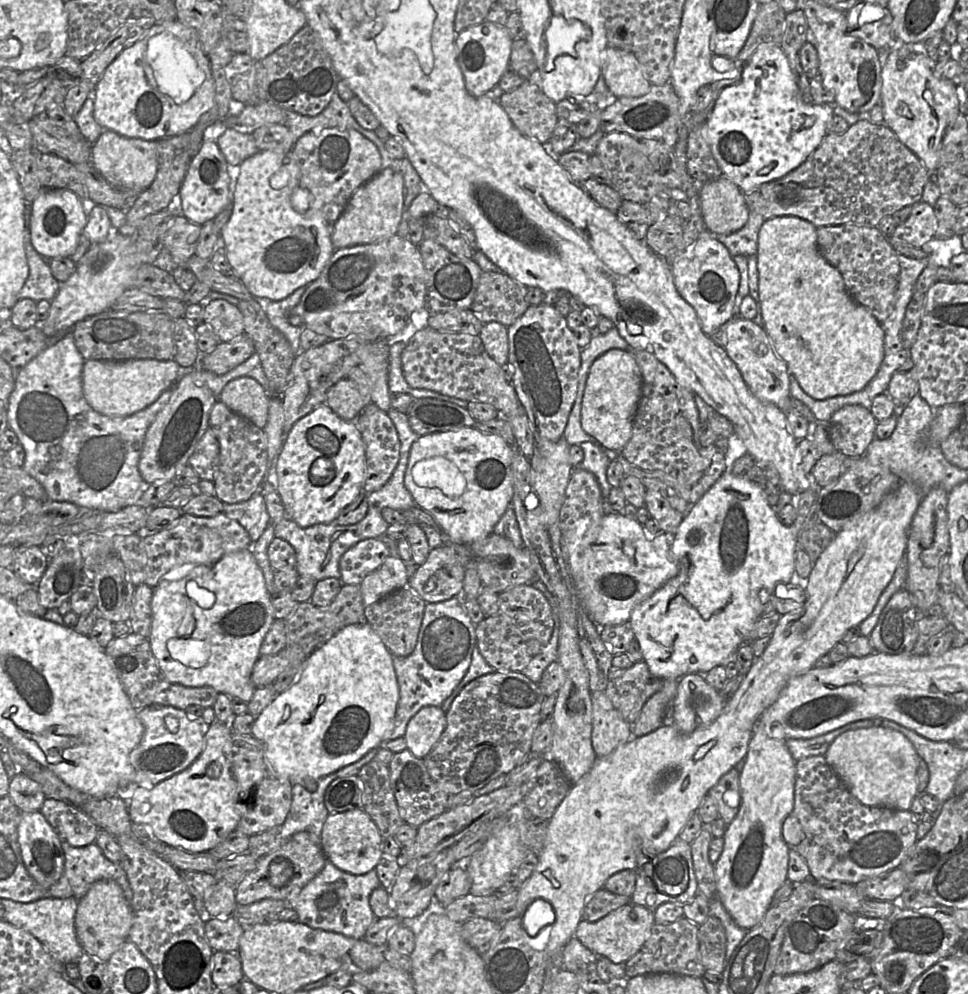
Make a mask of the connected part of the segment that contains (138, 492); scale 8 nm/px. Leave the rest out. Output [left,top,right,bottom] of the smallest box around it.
[7,333,172,513]

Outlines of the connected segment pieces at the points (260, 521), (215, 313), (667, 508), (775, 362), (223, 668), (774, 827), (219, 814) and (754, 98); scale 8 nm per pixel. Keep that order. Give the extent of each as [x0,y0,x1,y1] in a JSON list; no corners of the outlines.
[[223,491,270,543],[203,299,244,342],[645,489,685,538],[724,311,809,439],[148,549,274,703],[714,719,796,930],[128,721,240,853],[702,43,833,193]]

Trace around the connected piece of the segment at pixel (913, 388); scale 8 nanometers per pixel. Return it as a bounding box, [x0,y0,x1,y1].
[885,358,919,406]

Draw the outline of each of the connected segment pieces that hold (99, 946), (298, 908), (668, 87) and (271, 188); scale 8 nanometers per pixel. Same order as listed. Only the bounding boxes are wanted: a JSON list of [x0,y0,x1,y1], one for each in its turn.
[[75,879,132,962],[287,859,381,939],[599,82,680,140],[220,150,335,301]]

